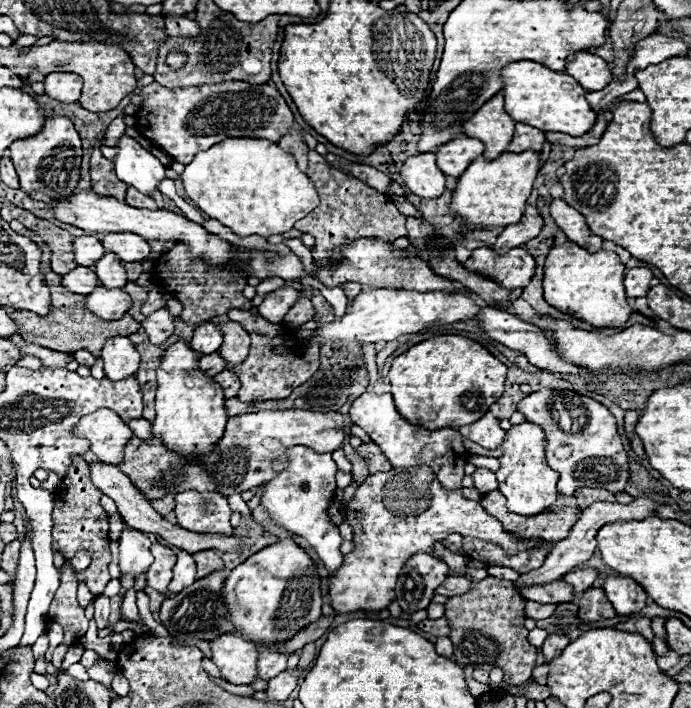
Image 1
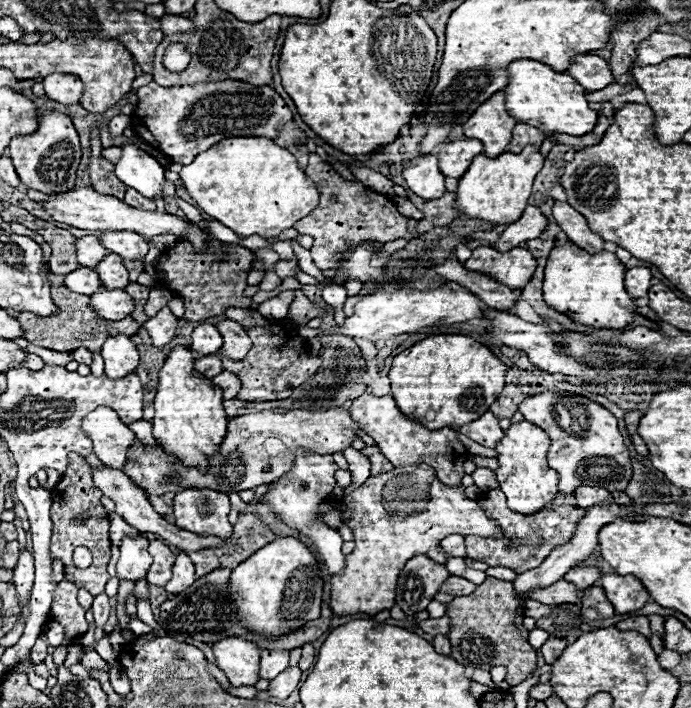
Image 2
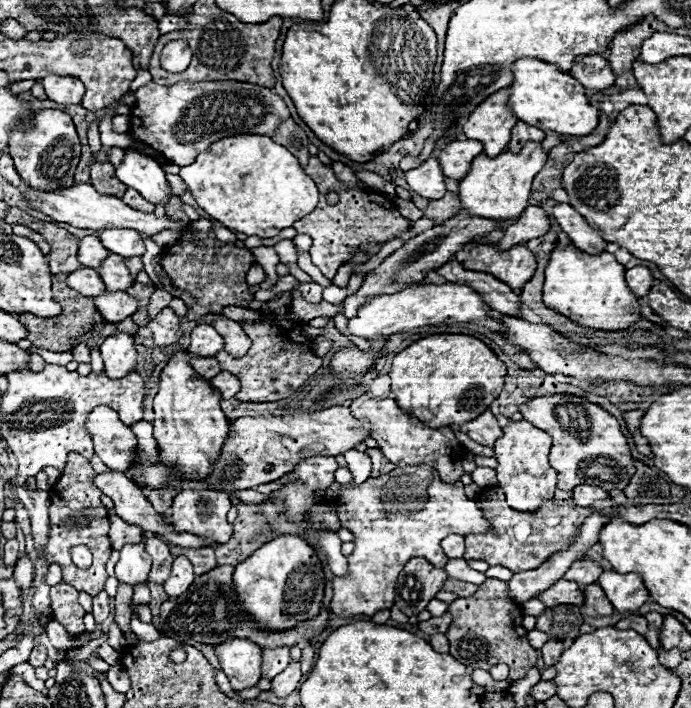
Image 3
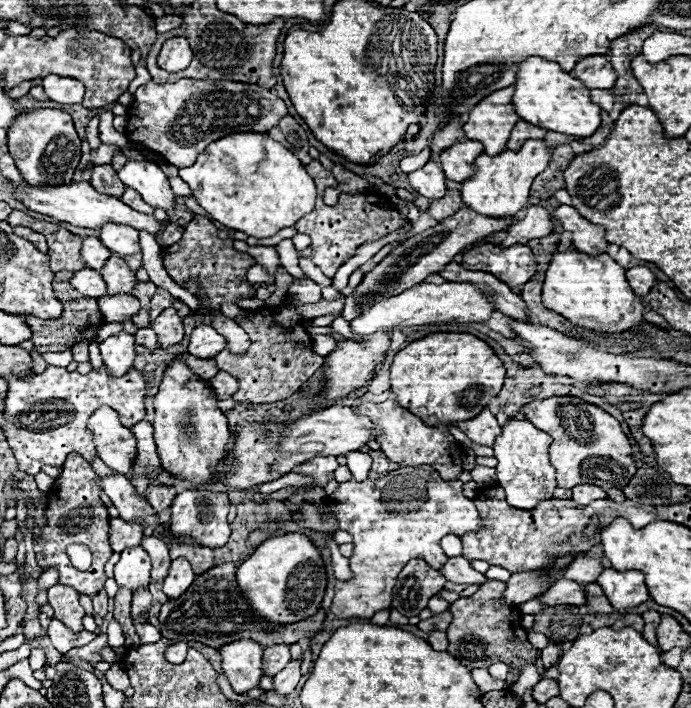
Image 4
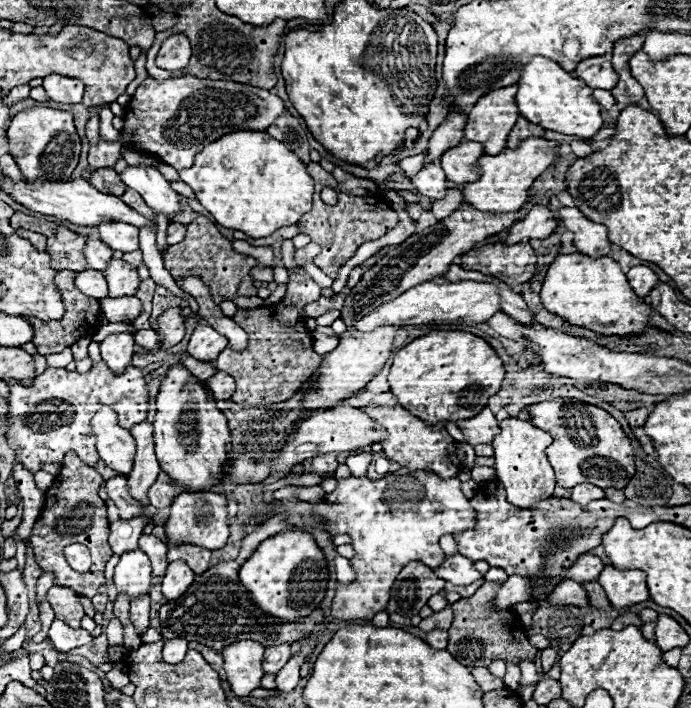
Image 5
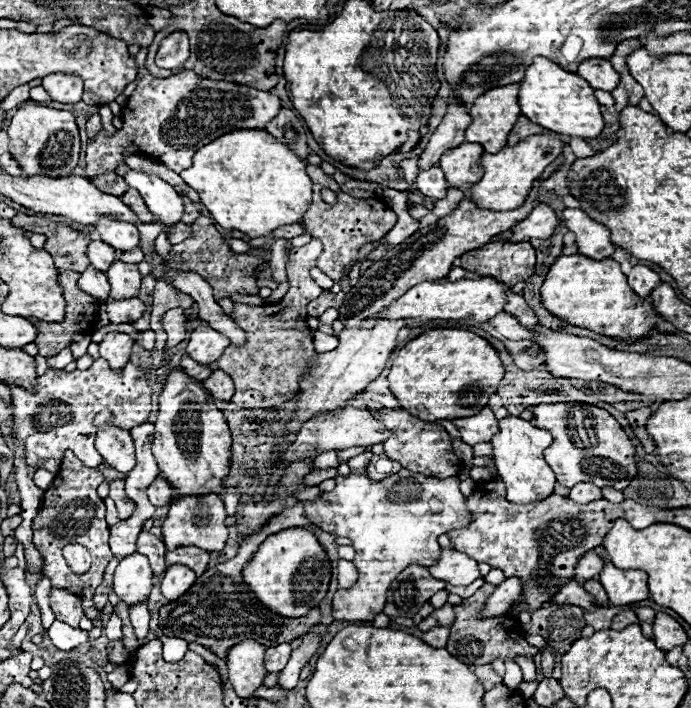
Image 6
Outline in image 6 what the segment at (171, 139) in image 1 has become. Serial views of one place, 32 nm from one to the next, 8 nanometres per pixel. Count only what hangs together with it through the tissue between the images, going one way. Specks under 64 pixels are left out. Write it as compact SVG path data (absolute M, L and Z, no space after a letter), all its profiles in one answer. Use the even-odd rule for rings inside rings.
M142 70L136 90L122 108L122 128L116 130L112 138L98 132L96 140L88 140L86 174L92 178L102 174L102 170L116 170L126 154L146 154L174 172L182 172L192 166L192 156L214 138L234 130L264 130L266 124L278 116L280 108L280 98L250 86L210 82L190 70L160 80L148 70Z

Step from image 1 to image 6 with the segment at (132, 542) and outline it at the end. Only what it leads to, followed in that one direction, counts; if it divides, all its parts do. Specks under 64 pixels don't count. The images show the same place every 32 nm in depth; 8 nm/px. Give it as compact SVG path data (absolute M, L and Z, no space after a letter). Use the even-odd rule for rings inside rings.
M130 554L120 560L114 572L114 590L130 606L142 602L152 590L152 570L144 554Z

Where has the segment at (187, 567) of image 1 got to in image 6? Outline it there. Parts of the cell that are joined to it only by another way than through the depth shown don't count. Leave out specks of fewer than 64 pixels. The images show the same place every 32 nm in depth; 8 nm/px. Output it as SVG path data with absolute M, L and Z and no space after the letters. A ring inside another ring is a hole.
M170 566L166 572L164 572L164 580L162 580L162 594L168 598L168 600L176 600L180 598L196 580L196 574L186 568L186 566Z

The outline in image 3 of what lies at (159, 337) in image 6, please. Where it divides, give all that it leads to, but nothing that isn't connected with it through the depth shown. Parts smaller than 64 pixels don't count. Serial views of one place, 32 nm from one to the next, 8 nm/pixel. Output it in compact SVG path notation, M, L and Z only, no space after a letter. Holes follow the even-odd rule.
M156 288L156 290L152 292L152 296L150 296L150 302L148 302L148 316L154 318L162 308L166 308L166 306L170 304L172 298L174 298L174 296L172 296L170 292Z

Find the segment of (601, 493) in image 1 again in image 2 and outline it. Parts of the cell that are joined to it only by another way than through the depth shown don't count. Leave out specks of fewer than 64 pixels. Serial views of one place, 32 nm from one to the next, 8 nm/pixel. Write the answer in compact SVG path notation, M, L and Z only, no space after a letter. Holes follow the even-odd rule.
M578 486L574 490L574 498L576 498L576 506L580 506L580 508L588 508L588 506L592 506L596 502L604 502L604 500L608 500L608 502L614 500L608 490L592 488L592 486Z

